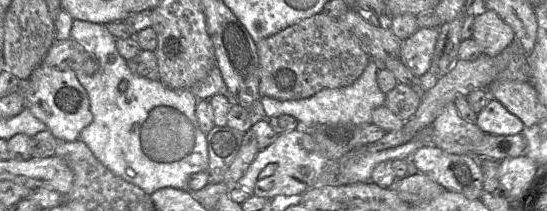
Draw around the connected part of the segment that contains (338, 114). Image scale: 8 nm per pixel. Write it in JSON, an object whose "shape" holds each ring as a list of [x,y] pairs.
{"shape":[[[370,58],[361,76],[351,85],[341,88],[322,89],[313,96],[300,100],[279,100],[262,96],[261,102],[267,119],[281,114],[291,115],[298,120],[302,128],[310,128],[318,124],[363,124],[372,122],[372,111],[385,106],[386,94],[377,83],[380,64]]]}

